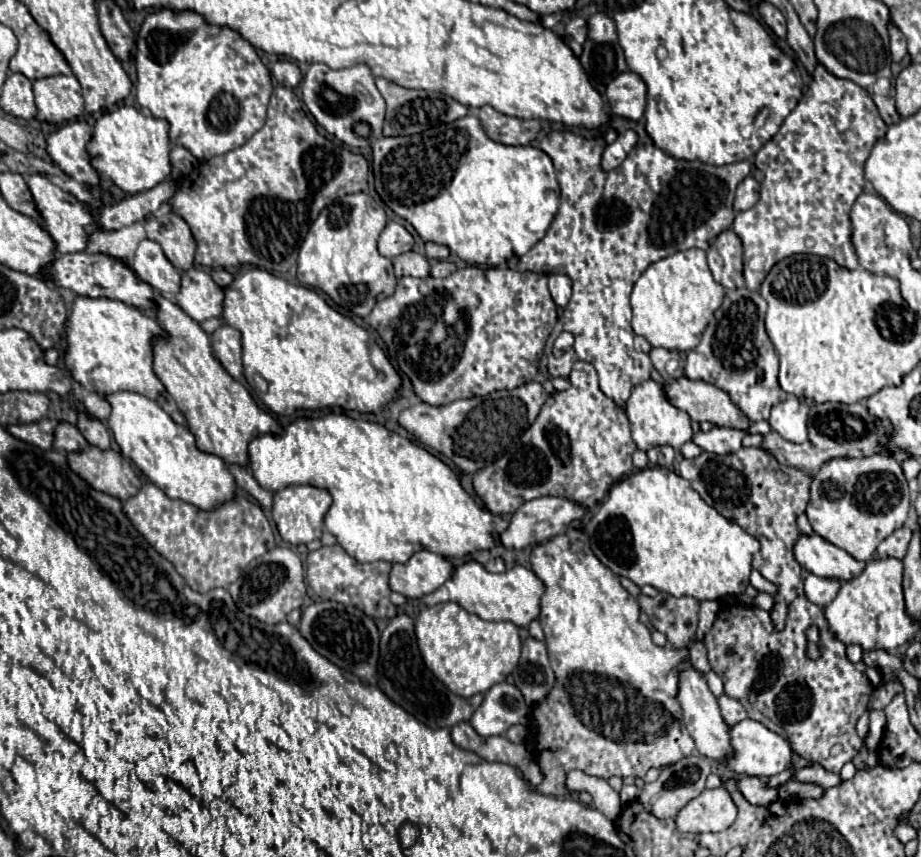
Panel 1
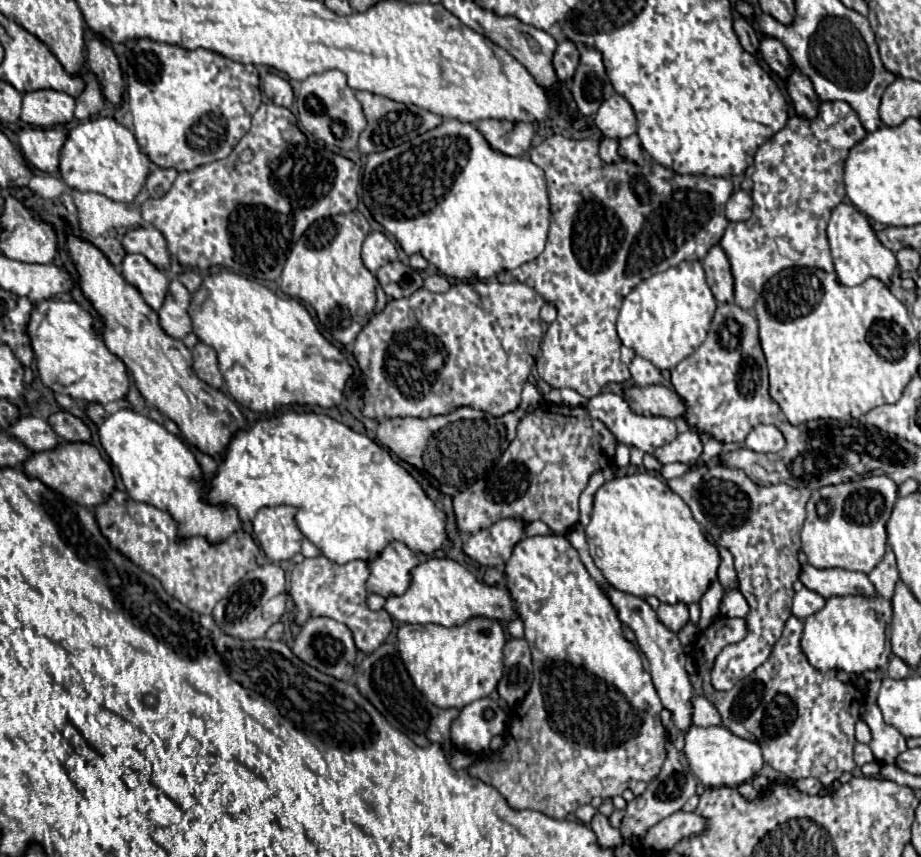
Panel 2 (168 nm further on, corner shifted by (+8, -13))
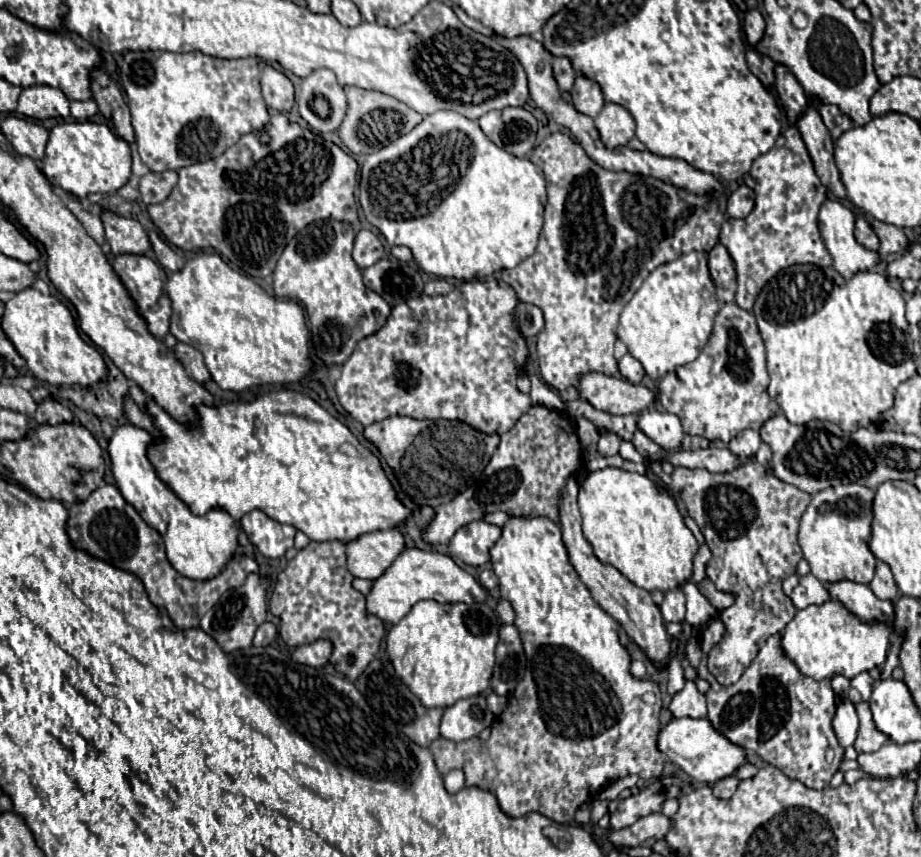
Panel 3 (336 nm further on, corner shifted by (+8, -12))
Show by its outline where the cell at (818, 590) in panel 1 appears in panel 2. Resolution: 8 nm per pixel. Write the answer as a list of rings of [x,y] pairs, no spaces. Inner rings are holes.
[[[801,588],[793,598],[793,616],[797,616],[799,620],[805,620],[807,616],[815,614],[823,606],[825,606],[823,596],[819,596],[817,592],[813,592],[809,588]]]

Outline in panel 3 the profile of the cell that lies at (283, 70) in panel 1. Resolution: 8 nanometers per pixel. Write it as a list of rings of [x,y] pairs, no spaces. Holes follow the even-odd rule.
[[[267,65],[261,75],[261,89],[265,103],[275,111],[291,111],[293,107],[293,83],[277,69]]]

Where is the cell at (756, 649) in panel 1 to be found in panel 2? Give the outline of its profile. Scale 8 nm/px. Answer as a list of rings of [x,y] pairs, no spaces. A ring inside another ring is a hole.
[[[717,616],[705,630],[699,632],[699,636],[693,642],[693,660],[697,664],[697,672],[703,678],[703,696],[719,710],[721,714],[721,726],[731,730],[735,736],[745,738],[745,740],[755,740],[761,746],[763,752],[763,760],[765,764],[769,764],[771,768],[775,768],[777,772],[785,774],[791,780],[801,780],[807,778],[811,774],[819,774],[813,776],[817,780],[821,780],[825,786],[831,784],[835,778],[839,778],[837,774],[843,772],[851,772],[855,768],[855,760],[853,760],[853,746],[855,746],[855,722],[859,720],[859,706],[865,700],[865,692],[861,688],[855,688],[853,684],[845,684],[837,678],[835,670],[829,672],[819,672],[815,670],[803,650],[801,650],[801,634],[803,634],[803,622],[795,616],[791,616],[785,624],[785,630],[781,634],[781,638],[777,640],[777,644],[773,646],[769,658],[745,680],[741,680],[737,686],[733,686],[727,692],[719,692],[711,686],[711,678],[709,672],[713,668],[713,662],[717,658],[717,654],[733,642],[739,642],[745,636],[745,620],[743,618],[729,618],[729,616]],[[773,668],[779,668],[777,672],[773,672]]]

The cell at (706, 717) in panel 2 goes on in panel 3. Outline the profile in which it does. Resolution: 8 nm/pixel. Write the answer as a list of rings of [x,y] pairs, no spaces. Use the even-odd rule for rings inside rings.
[[[687,681],[683,691],[679,691],[669,705],[671,713],[675,717],[693,717],[693,719],[703,719],[707,717],[707,701],[705,695],[701,695],[695,687],[693,681]]]

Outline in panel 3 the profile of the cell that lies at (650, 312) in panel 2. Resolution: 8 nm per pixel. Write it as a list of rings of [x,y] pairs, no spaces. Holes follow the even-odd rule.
[[[695,251],[695,253],[689,253],[689,255],[681,255],[675,263],[667,263],[667,265],[657,267],[643,281],[641,289],[625,305],[625,309],[623,309],[623,313],[619,317],[617,337],[627,345],[629,353],[635,359],[641,361],[641,365],[645,367],[645,373],[651,379],[659,379],[665,373],[675,371],[677,367],[693,361],[699,355],[699,351],[709,341],[709,335],[711,335],[711,329],[713,329],[713,321],[715,321],[717,311],[719,311],[719,305],[717,305],[713,281],[709,277],[705,253],[697,253]]]

